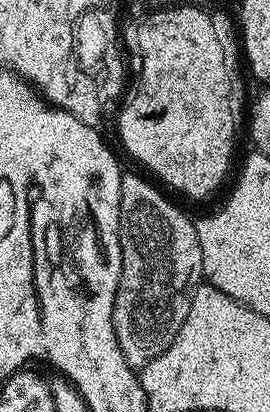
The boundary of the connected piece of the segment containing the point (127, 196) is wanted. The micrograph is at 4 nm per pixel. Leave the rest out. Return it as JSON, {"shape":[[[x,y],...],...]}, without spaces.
{"shape":[[[122,173],[121,195],[119,196],[119,212],[121,213],[121,275],[119,276],[119,288],[117,289],[117,303],[113,306],[113,327],[115,328],[115,340],[119,340],[119,348],[123,356],[134,368],[144,368],[155,356],[159,356],[175,340],[179,328],[183,328],[183,320],[187,320],[189,305],[193,299],[193,292],[198,285],[201,273],[201,249],[199,248],[199,236],[194,219],[188,218],[173,202],[168,202],[151,183],[148,177],[140,178],[137,174]]]}

